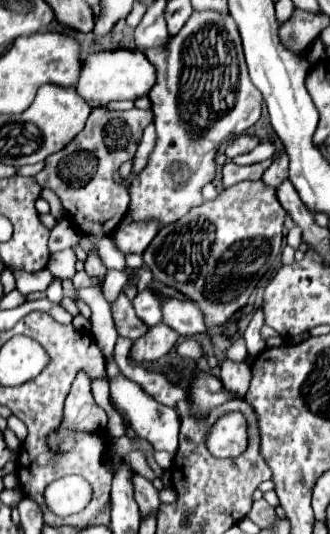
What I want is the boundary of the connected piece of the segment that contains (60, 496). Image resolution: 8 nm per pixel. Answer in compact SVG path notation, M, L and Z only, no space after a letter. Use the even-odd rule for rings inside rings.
M77 475L67 476L50 483L45 491L47 505L60 517L75 514L91 500L91 486Z

